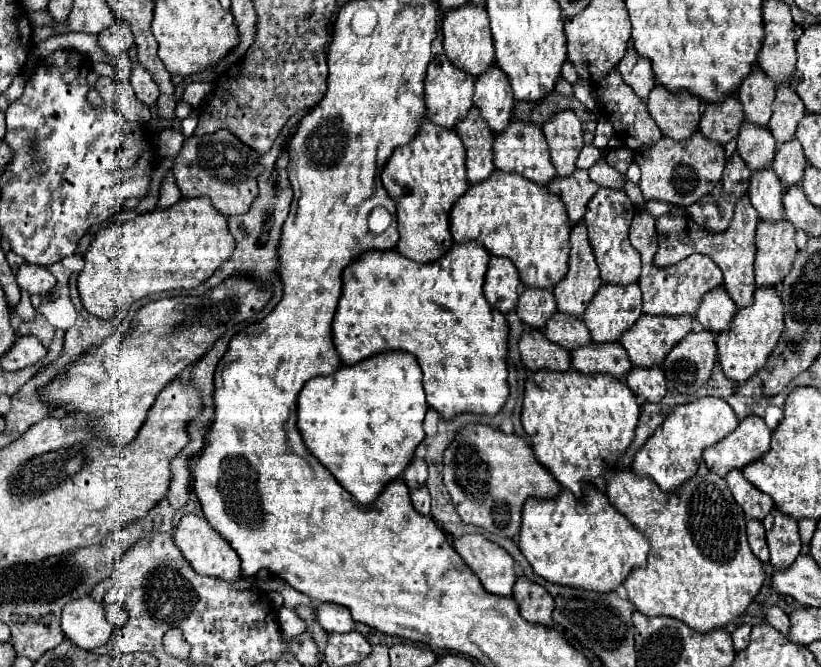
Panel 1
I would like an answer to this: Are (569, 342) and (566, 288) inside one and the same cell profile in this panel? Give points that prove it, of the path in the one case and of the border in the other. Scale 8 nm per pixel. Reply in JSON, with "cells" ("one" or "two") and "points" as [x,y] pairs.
{"cells":"two","points":[[557,312],[567,314],[568,316],[582,318]]}

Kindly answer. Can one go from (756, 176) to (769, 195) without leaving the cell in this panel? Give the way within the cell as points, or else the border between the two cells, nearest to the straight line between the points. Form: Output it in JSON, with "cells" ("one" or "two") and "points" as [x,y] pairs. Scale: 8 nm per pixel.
{"cells":"one","points":[[762,182]]}

